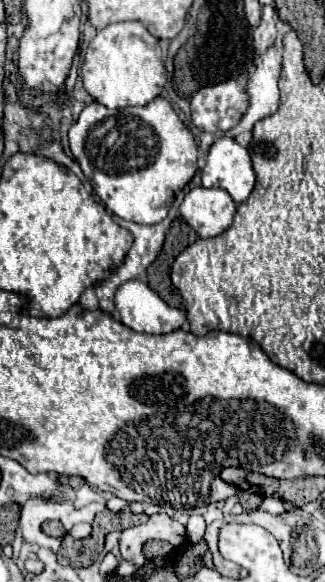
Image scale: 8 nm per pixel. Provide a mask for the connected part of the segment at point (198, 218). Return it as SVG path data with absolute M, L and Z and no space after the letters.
M197 186L185 194L179 212L199 238L213 238L229 228L237 204L221 188Z

